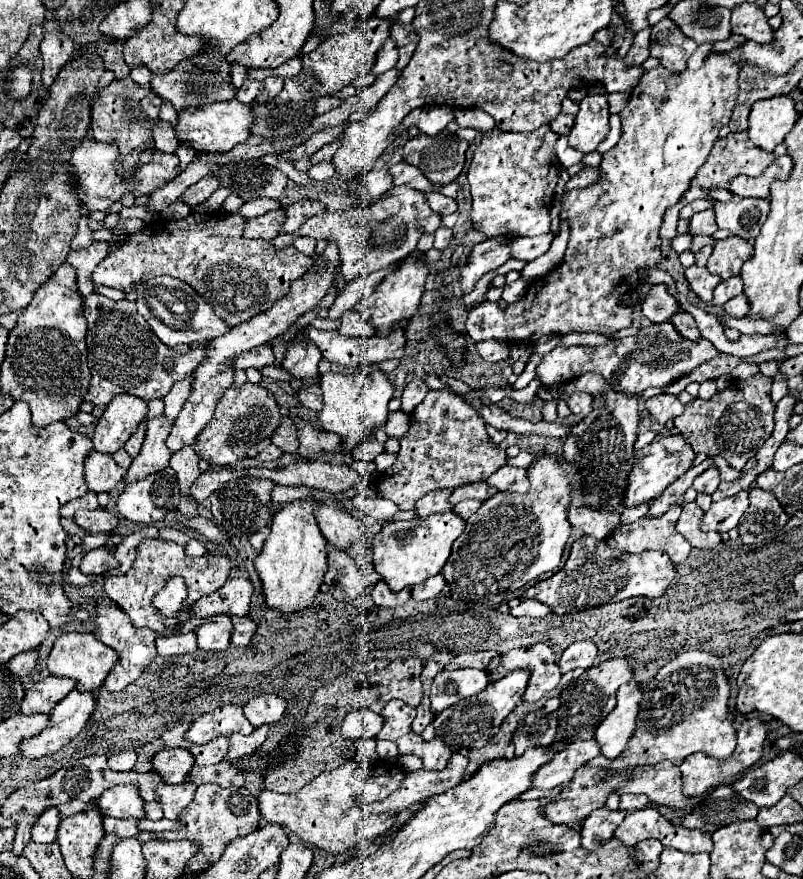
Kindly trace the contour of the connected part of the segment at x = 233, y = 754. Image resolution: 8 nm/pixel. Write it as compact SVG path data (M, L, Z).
M269 725L257 727L251 735L241 735L241 733L231 735L229 737L229 751L225 755L225 761L235 761L235 759L241 759L245 755L255 753L263 745L267 735L269 735Z

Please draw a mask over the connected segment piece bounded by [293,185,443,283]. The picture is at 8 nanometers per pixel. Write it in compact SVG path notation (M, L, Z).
M395 185L385 191L369 209L367 213L359 211L327 211L323 215L311 217L299 231L293 235L309 235L315 239L335 239L339 245L341 255L341 273L345 275L345 283L369 275L379 269L387 269L389 265L405 259L409 253L415 251L421 233L435 233L441 225L441 215L435 213L427 197L409 185Z

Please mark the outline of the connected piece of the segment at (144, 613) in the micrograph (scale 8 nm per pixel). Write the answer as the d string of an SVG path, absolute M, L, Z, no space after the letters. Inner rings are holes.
M145 539L141 543L139 551L137 551L137 559L135 559L133 567L129 569L129 573L105 577L105 593L107 593L109 599L113 599L131 617L135 627L147 627L147 629L153 629L159 635L175 635L175 633L179 633L177 627L175 629L167 627L163 617L157 613L157 609L151 607L153 595L157 591L161 591L161 587L165 585L165 579L177 577L177 575L185 579L189 597L183 603L183 609L179 611L179 615L175 617L175 621L181 623L181 621L189 619L189 607L197 599L215 593L227 581L229 571L231 571L231 559L225 557L225 555L209 555L207 553L203 557L187 557L183 547L177 545L177 543L161 541L161 539Z

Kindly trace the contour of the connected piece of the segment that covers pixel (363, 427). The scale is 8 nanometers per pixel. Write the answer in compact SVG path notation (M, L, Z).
M373 367L367 375L363 373L343 375L329 371L321 375L319 387L323 391L323 411L319 415L321 429L341 435L347 453L357 449L359 443L369 437L369 431L375 425L383 423L389 415L387 403L393 399L393 385L379 367Z

